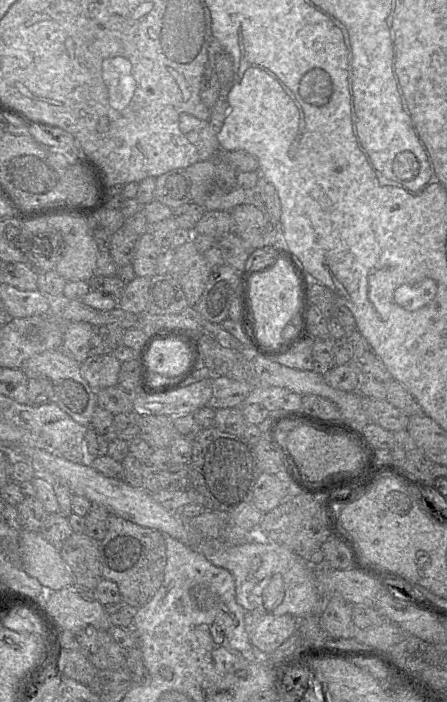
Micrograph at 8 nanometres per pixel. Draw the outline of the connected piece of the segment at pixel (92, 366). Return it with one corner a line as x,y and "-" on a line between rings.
105,354
89,356
81,367
84,378
97,391
118,385
121,365
114,354

